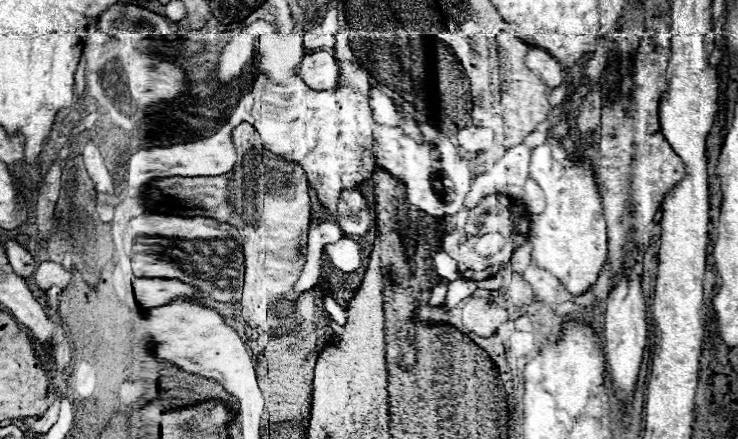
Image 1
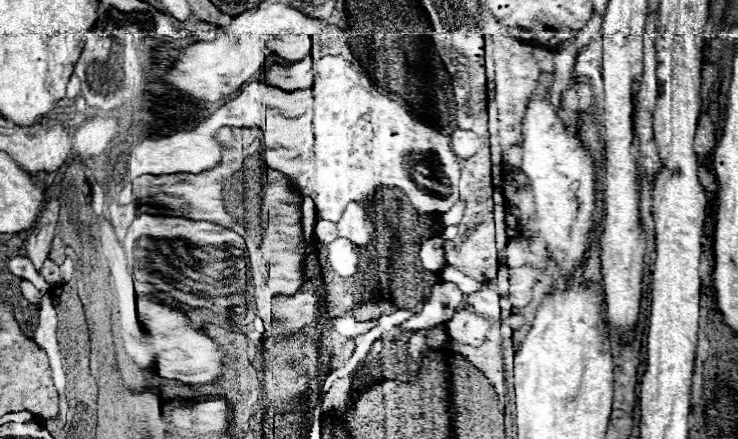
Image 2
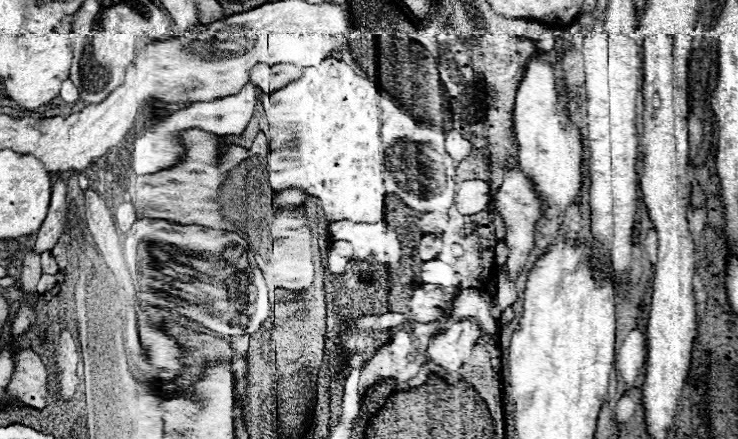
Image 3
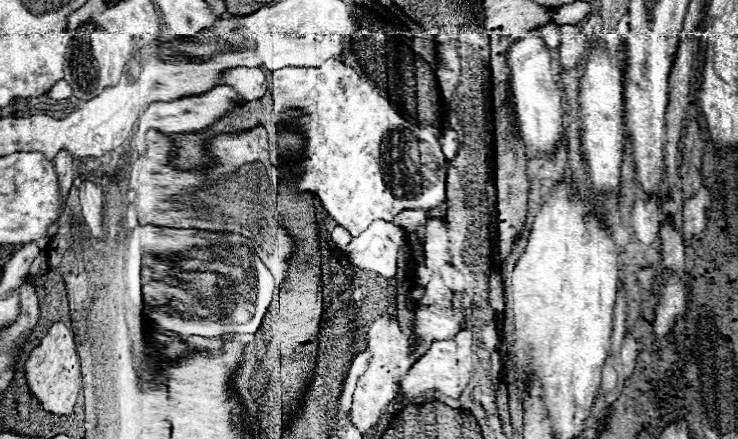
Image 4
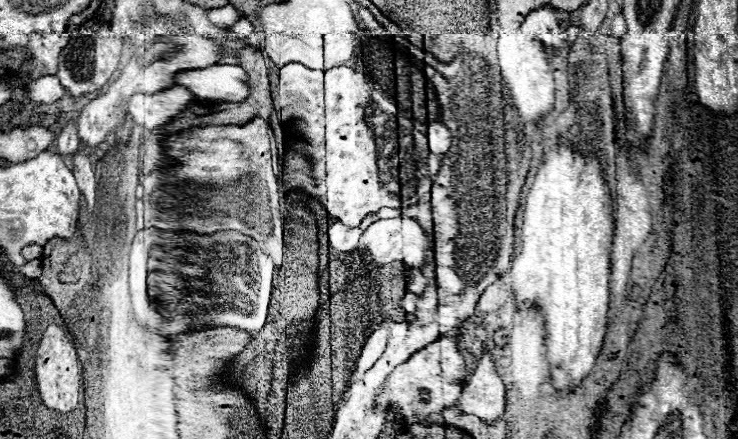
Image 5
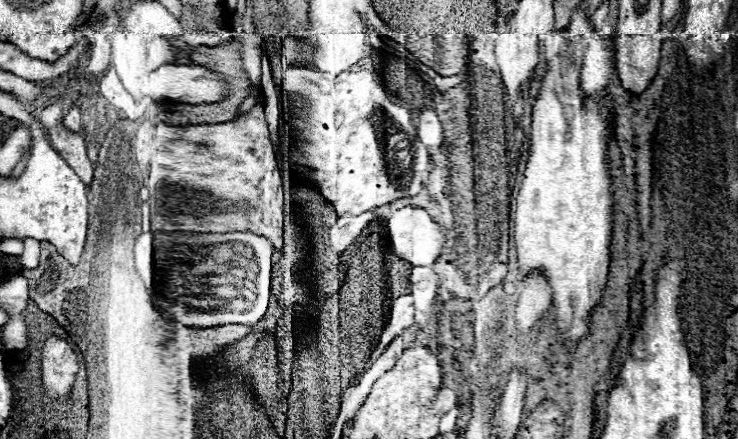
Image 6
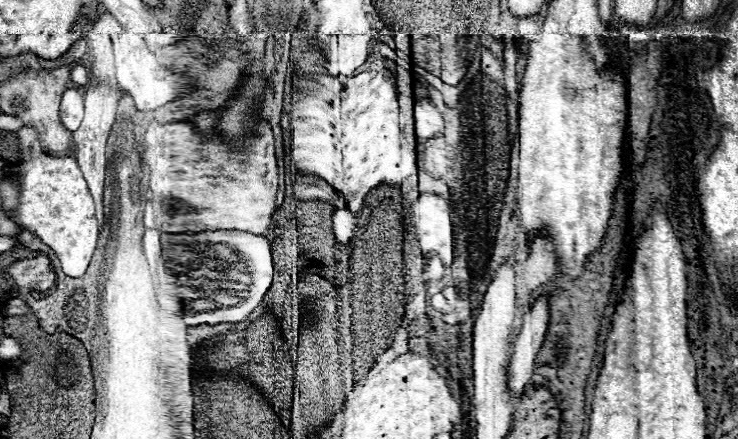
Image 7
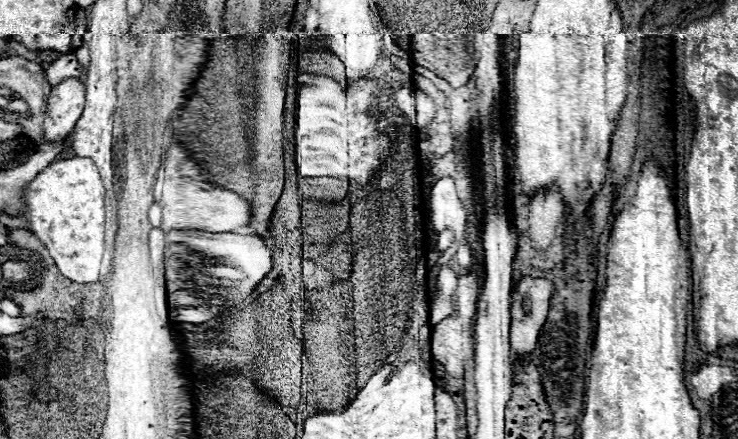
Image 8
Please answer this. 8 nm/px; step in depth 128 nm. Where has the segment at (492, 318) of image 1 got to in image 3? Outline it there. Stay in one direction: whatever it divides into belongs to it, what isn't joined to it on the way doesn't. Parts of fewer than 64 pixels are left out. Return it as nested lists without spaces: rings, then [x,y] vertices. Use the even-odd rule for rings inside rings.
[[[460,320],[454,322],[450,330],[438,334],[430,346],[426,360],[438,364],[444,370],[444,378],[450,386],[454,386],[460,380],[460,370],[452,370],[452,364],[468,362],[472,348],[476,346],[476,340],[482,336],[482,330],[472,320]]]

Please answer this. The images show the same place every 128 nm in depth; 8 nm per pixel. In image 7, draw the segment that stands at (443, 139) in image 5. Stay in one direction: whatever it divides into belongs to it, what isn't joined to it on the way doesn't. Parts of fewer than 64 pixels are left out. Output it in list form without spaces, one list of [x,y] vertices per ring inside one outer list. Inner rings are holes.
[[[422,98],[416,102],[414,106],[414,132],[418,140],[428,140],[434,134],[442,132],[442,116],[438,112],[438,108],[428,100]]]

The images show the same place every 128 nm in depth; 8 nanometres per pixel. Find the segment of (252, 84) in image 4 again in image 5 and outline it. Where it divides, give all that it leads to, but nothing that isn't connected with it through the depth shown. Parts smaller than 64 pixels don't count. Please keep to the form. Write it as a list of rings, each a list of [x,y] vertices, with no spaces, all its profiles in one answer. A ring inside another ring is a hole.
[[[234,64],[184,70],[176,76],[176,86],[190,90],[208,102],[242,102],[248,96],[246,72]]]

